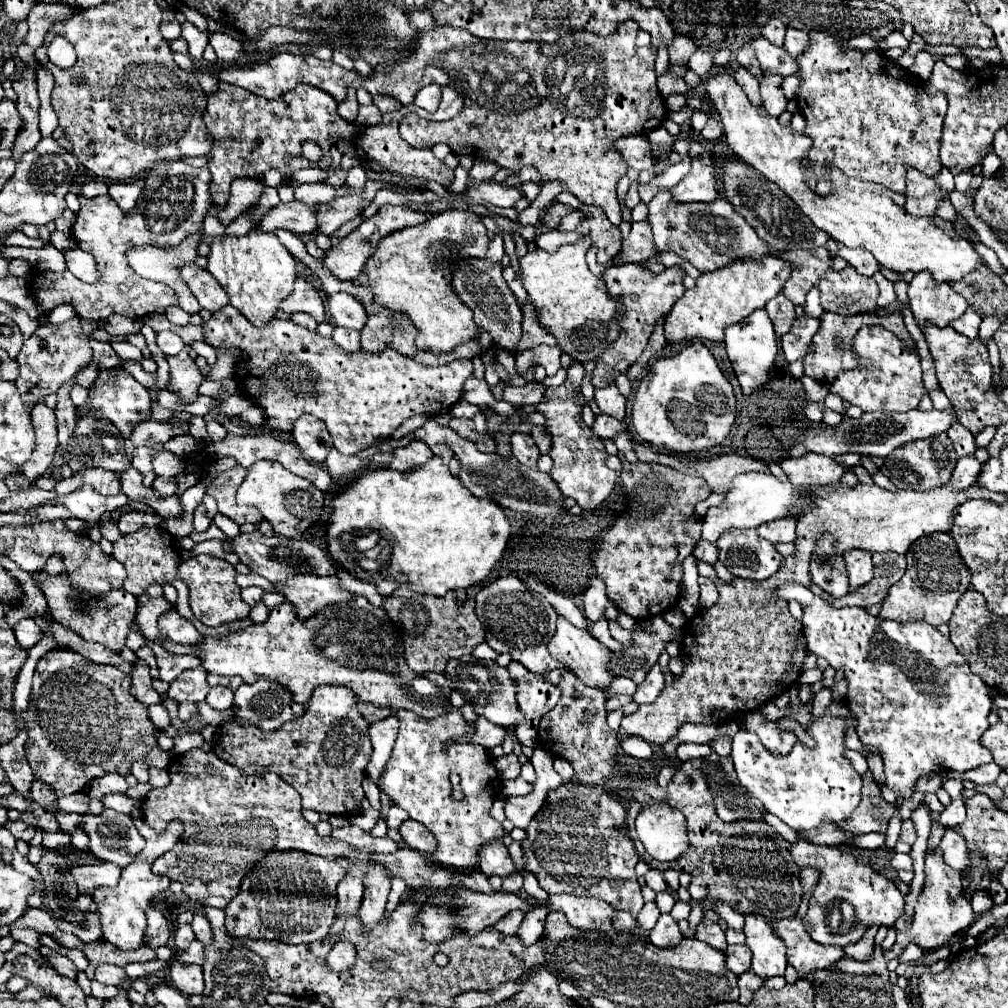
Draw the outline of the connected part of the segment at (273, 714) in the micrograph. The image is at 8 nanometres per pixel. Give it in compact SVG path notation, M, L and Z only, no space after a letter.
M264 681L238 687L238 691L234 693L234 703L232 703L232 713L236 717L248 719L260 731L276 731L282 723L302 717L302 711L304 711L304 705L294 703L290 699L290 693L284 687L278 687L276 683L264 683Z

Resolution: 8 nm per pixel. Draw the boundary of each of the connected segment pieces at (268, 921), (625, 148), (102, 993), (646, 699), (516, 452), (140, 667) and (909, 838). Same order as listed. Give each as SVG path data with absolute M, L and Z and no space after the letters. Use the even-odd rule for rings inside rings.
M270 851L242 879L240 893L228 901L226 933L230 937L282 943L312 943L328 935L336 917L336 885L346 871L336 863L302 851Z
M642 135L622 137L622 139L614 141L612 147L636 171L642 171L642 169L652 167L656 163L656 159L658 159L654 153L650 153L650 141L648 141L648 137L642 137Z
M95 979L91 981L91 992L92 996L95 998L99 999L99 997L101 997L104 1000L111 999L119 994L119 991L115 986L102 985Z
M656 663L648 675L646 675L646 681L638 687L638 691L634 693L634 701L638 705L644 705L644 703L654 703L654 699L660 695L664 687L664 673L662 673L662 667Z
M514 433L510 437L510 447L512 447L512 455L528 467L536 467L540 451L534 443L534 439L528 433Z
M136 659L136 663L132 663L132 687L130 687L130 693L132 693L132 697L136 701L140 701L144 705L160 703L160 693L156 693L154 687L152 687L150 667L142 659Z
M908 819L908 821L902 821L902 833L900 833L900 841L908 843L908 845L912 845L912 843L916 841L916 831L914 831L914 825L912 825L912 821L910 821L910 819Z

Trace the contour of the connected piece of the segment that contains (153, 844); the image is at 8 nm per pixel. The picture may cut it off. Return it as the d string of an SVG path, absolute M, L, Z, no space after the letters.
M133 817L133 822L146 841L144 851L138 853L134 863L130 863L128 867L122 869L120 883L116 887L98 887L94 891L96 913L100 915L104 941L108 941L114 947L124 949L124 951L142 947L144 931L146 931L146 915L144 915L144 911L148 909L150 899L154 899L156 893L166 891L170 887L170 879L168 877L160 877L160 875L154 875L150 871L152 863L156 860L156 857L160 857L160 855L172 850L174 845L180 841L182 833L184 833L184 825L178 819L172 819L164 833L156 833L142 818Z

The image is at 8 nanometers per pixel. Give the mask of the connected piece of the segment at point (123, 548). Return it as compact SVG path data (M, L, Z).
M150 527L150 529L136 531L134 535L120 537L120 539L114 543L112 557L126 567L128 577L126 577L126 581L124 581L124 589L126 589L128 593L136 595L136 597L142 595L150 583L180 581L180 579L178 579L180 553L178 553L178 547L176 547L176 539L174 539L172 535L168 535L168 533L166 533L164 529L160 529L160 527Z

